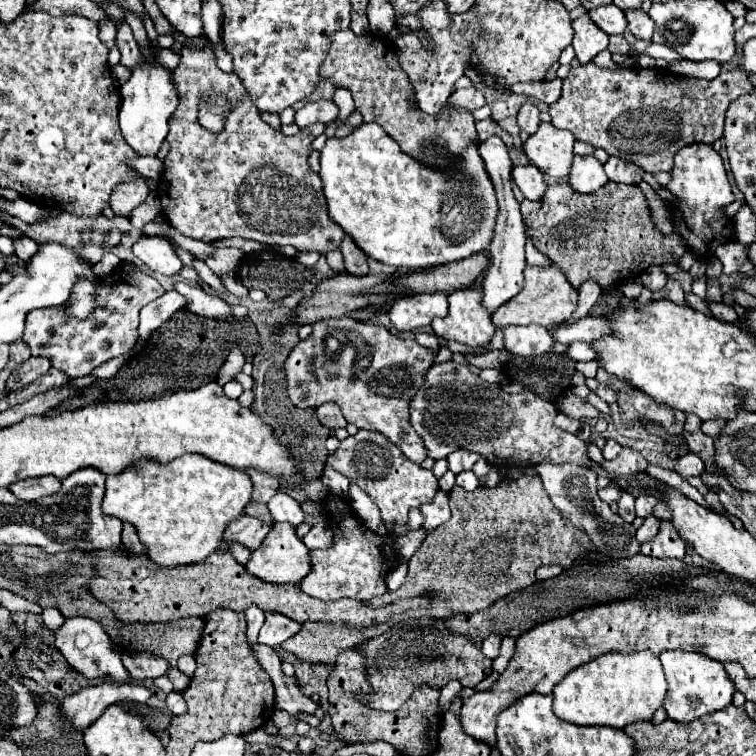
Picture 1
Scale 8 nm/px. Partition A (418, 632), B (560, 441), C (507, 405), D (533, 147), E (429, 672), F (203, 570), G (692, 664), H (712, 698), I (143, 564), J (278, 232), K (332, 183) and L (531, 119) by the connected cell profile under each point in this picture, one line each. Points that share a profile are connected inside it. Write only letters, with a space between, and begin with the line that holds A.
A E
B C
D
F I
G H
J
K
L

